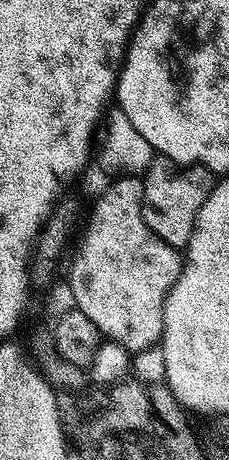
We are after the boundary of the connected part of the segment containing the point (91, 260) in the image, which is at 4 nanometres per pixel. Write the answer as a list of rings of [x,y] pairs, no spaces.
[[[133,188],[115,196],[113,210],[117,210],[119,222],[127,218],[129,224],[113,224],[113,232],[109,232],[109,236],[103,236],[101,232],[95,232],[97,236],[90,236],[85,232],[81,254],[76,258],[69,274],[69,288],[73,291],[74,302],[77,303],[74,304],[76,311],[87,314],[87,318],[95,322],[106,341],[117,343],[130,354],[156,348],[162,343],[165,334],[165,304],[169,301],[169,293],[176,286],[183,267],[182,253],[163,242],[163,238],[156,236],[147,226],[143,201],[137,194],[139,188]]]

